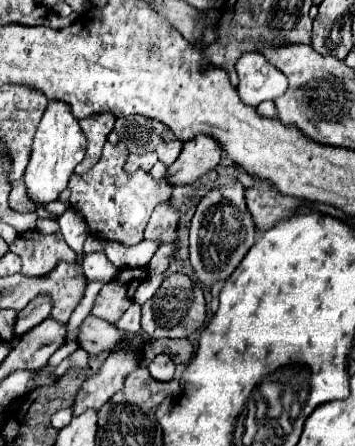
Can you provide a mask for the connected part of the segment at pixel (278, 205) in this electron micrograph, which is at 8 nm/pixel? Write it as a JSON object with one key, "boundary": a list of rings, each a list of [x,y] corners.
{"boundary":[[[257,181],[255,187],[245,193],[247,207],[251,209],[253,219],[257,219],[257,227],[261,231],[273,227],[275,221],[281,221],[291,215],[291,209],[299,207],[303,201],[297,197],[285,197],[279,191],[273,191],[267,183]]]}

